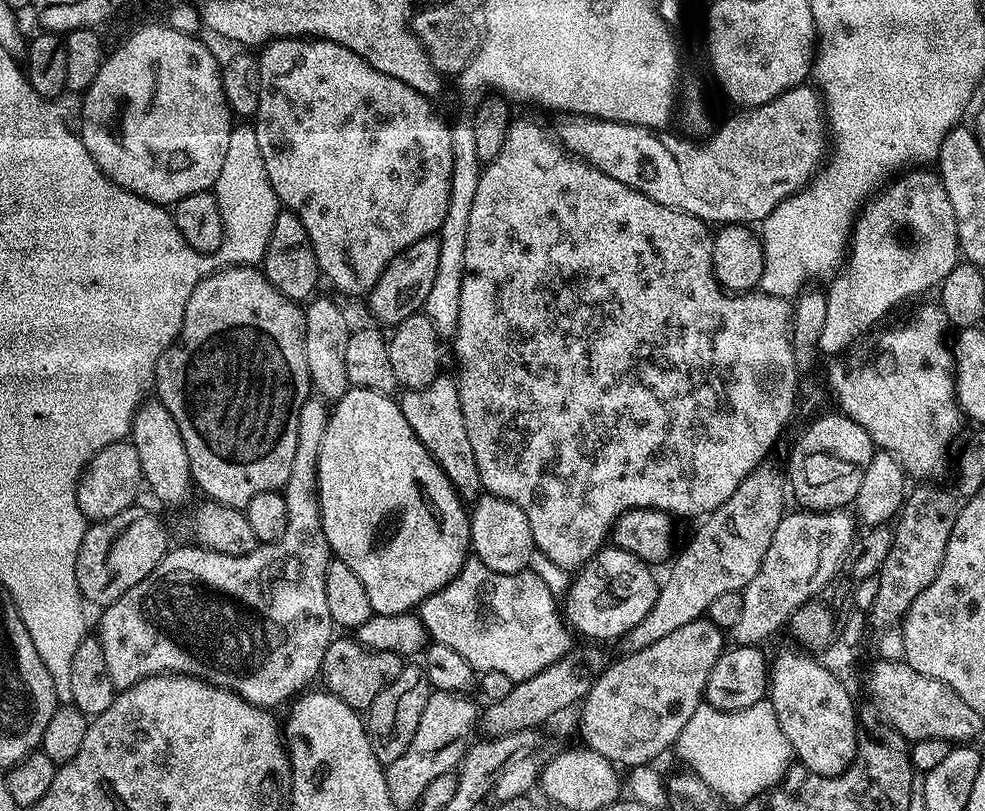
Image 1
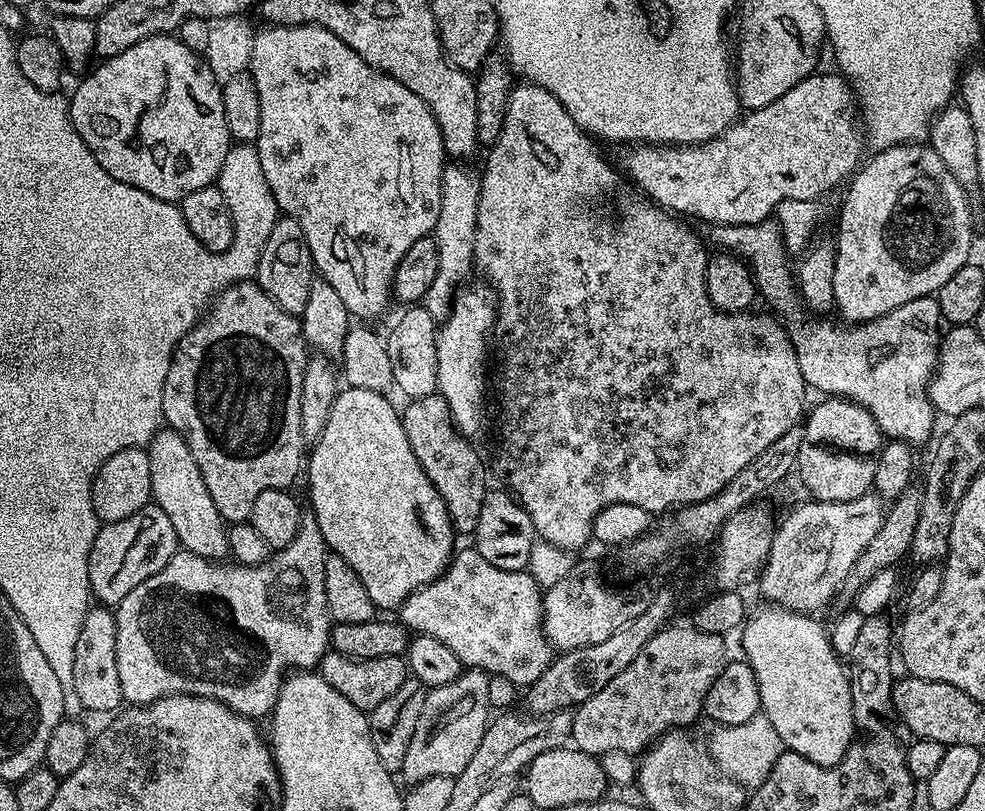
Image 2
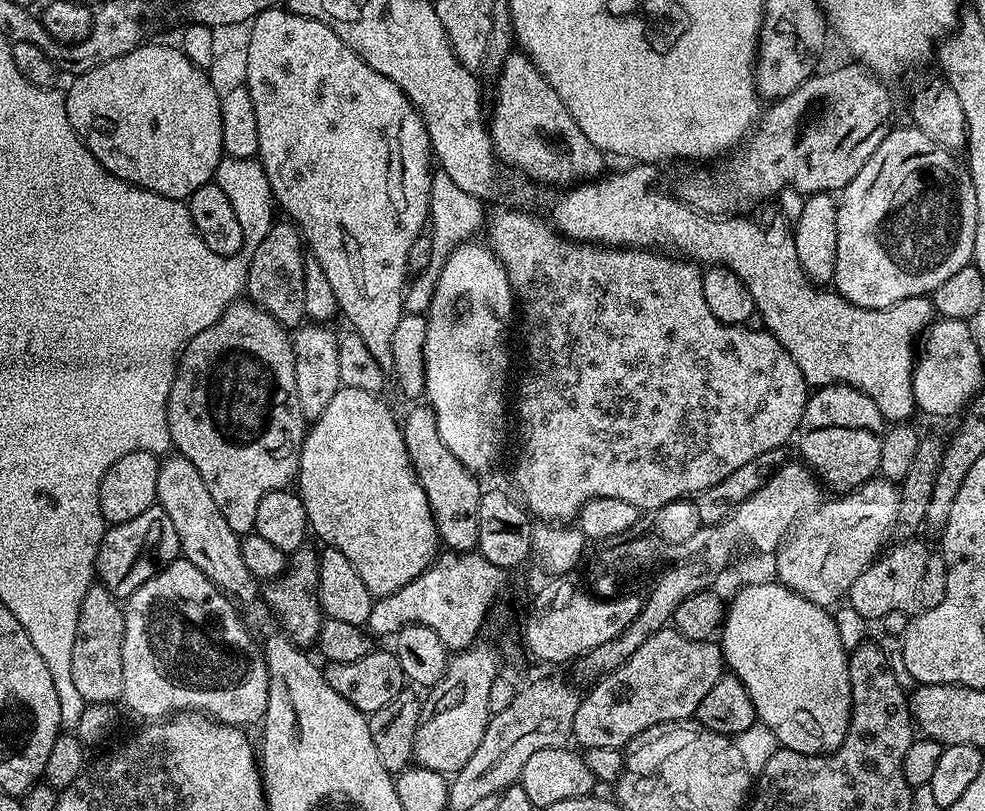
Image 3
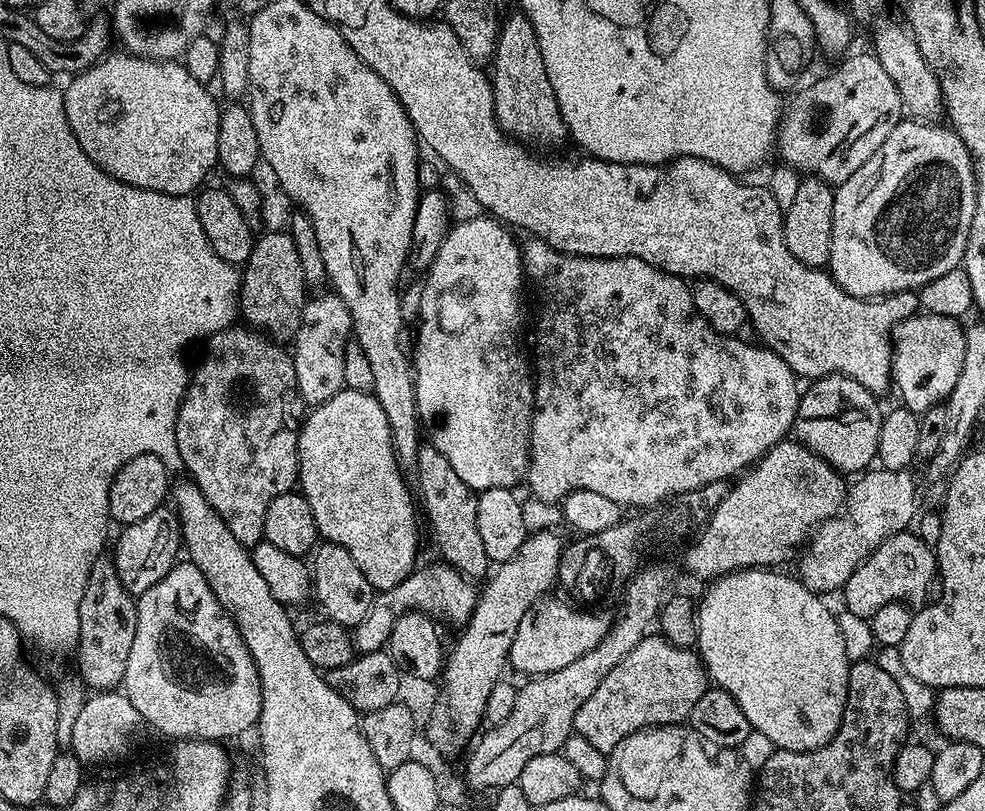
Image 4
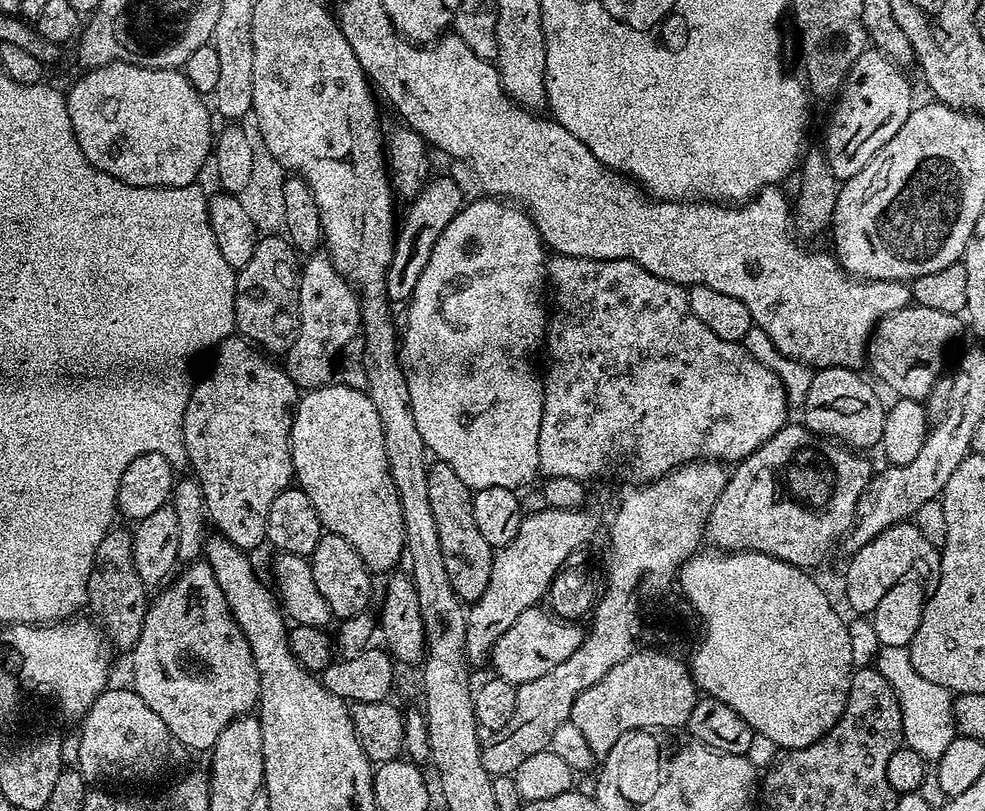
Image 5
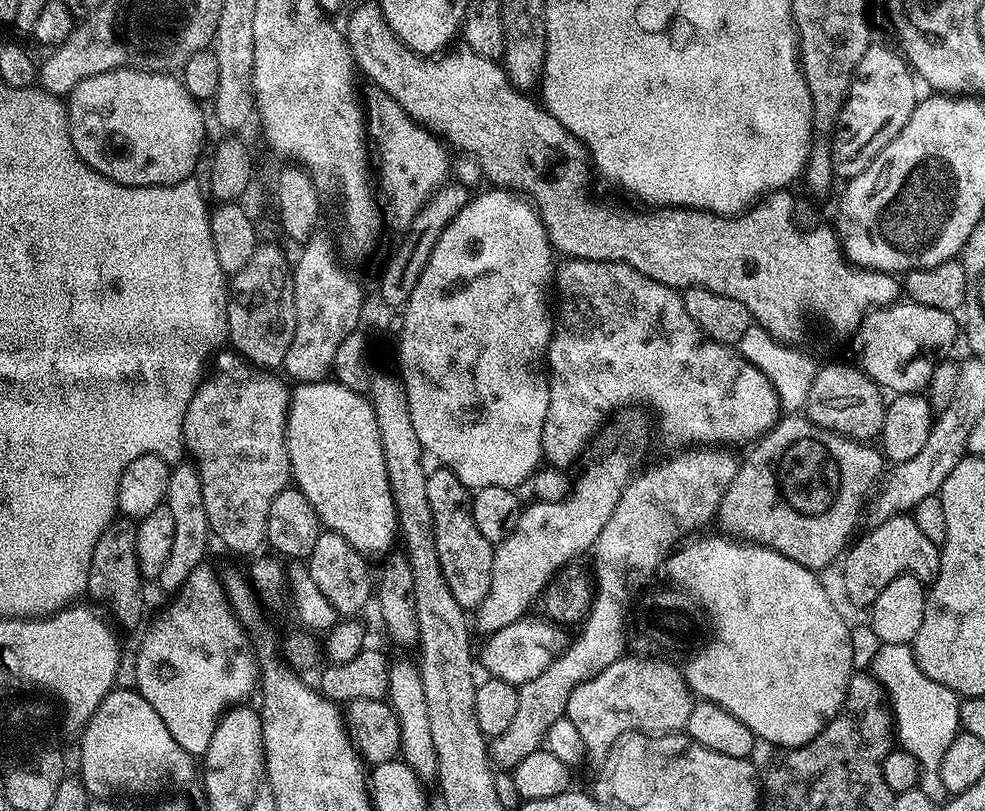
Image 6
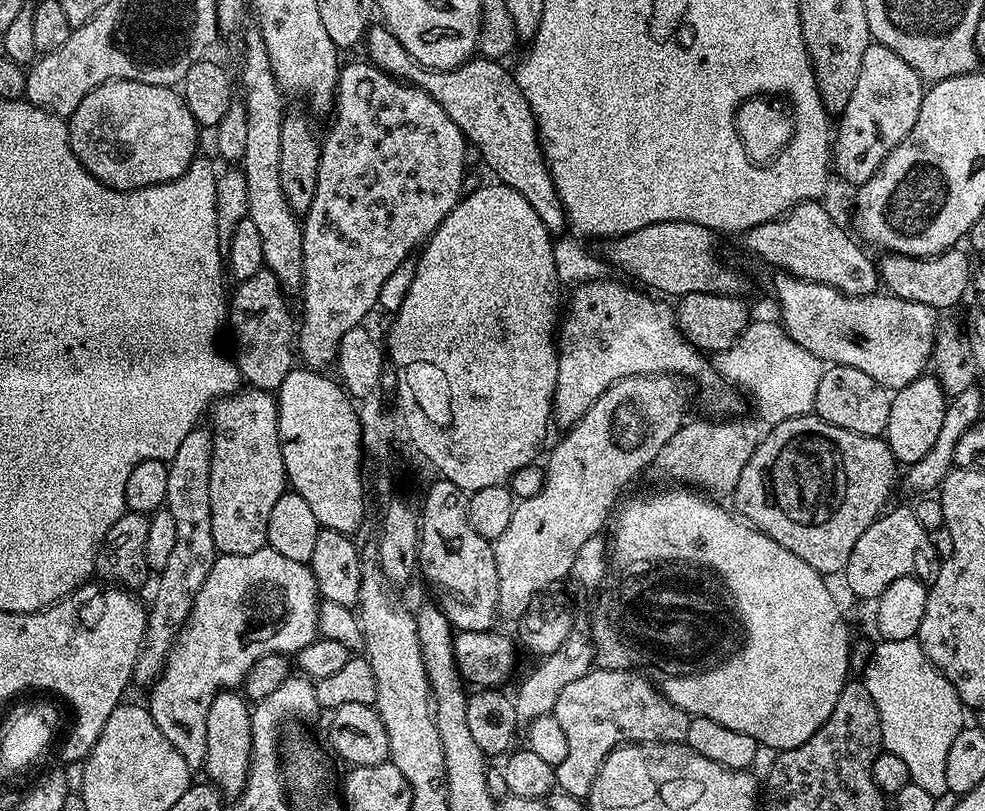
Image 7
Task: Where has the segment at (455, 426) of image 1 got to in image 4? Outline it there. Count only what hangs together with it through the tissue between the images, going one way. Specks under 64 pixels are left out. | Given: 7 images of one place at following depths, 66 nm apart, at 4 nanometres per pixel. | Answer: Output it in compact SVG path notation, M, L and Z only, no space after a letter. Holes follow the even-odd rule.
M422 446L418 450L414 479L420 483L418 500L422 505L423 519L424 516L428 519L432 540L440 551L439 559L466 577L487 577L490 572L490 561L486 554L486 546L482 546L482 538L478 534L477 493L473 492L470 486L466 486L462 478L458 478L454 466L450 466L450 462L442 458L438 449L431 446Z

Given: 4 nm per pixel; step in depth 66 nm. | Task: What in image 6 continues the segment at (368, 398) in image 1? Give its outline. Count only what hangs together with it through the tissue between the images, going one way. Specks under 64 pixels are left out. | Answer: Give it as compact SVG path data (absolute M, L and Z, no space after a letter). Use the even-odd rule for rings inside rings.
M331 379L316 384L296 384L288 402L288 421L284 424L284 444L288 448L288 466L295 487L314 506L321 525L329 532L342 534L350 546L365 554L384 554L398 540L396 507L386 478L386 462L382 458L382 442L372 405L361 393Z

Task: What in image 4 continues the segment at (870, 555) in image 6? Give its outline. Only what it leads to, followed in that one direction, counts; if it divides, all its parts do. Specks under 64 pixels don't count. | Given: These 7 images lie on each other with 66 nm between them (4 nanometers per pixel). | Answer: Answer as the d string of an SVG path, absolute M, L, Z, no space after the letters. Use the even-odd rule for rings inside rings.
M905 530L886 538L860 563L858 570L854 570L854 574L850 574L844 583L842 597L850 615L868 622L882 606L891 603L903 601L909 606L923 605L929 599L928 587L931 584L933 587L937 576L938 565L933 545L915 536L912 530Z

